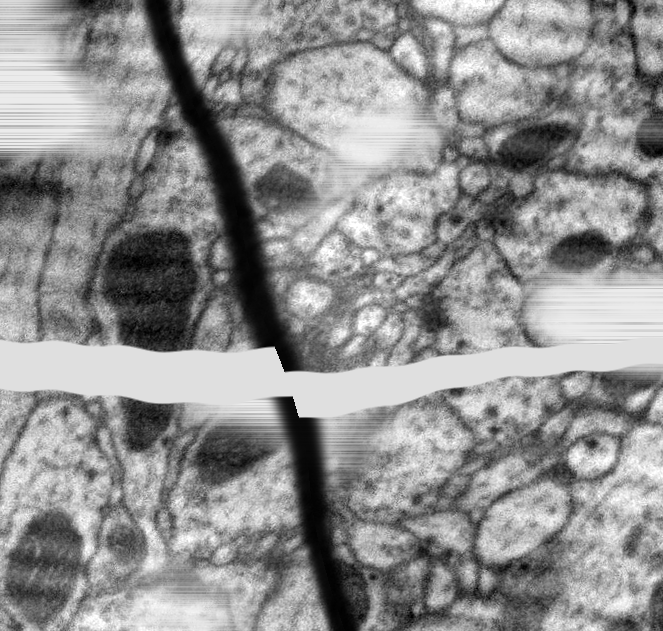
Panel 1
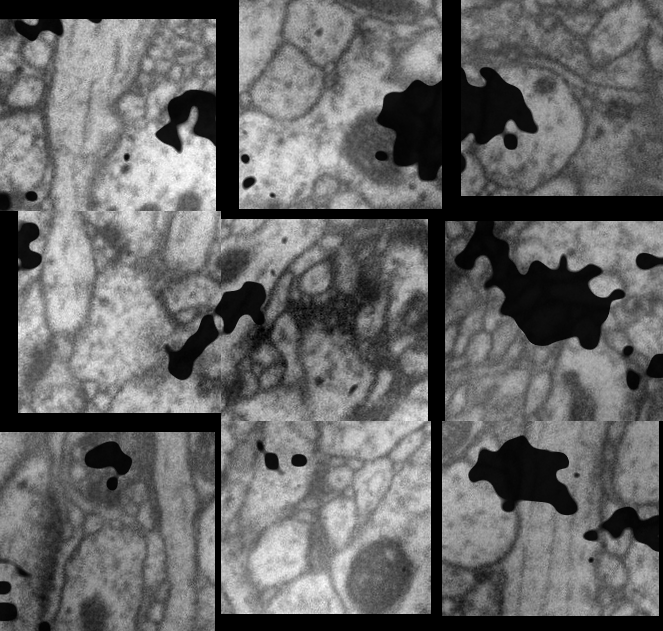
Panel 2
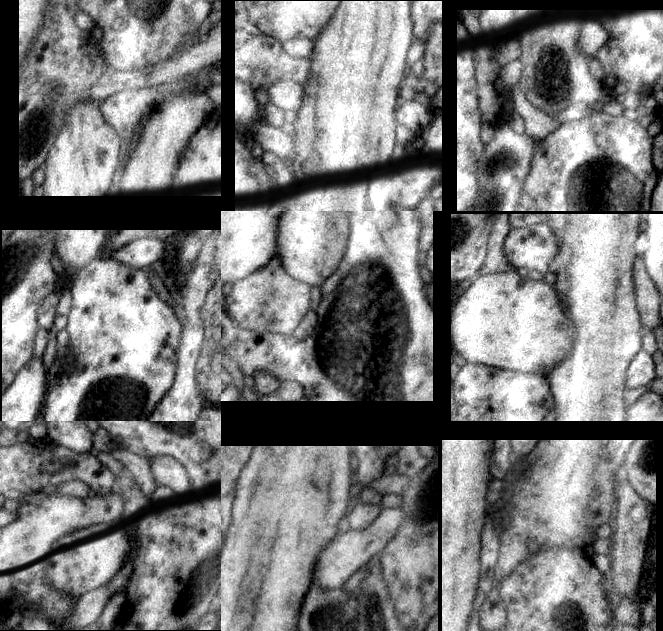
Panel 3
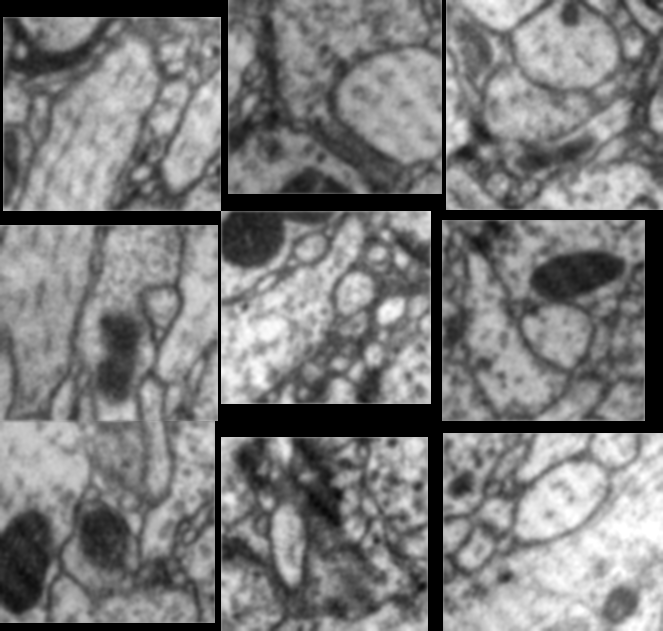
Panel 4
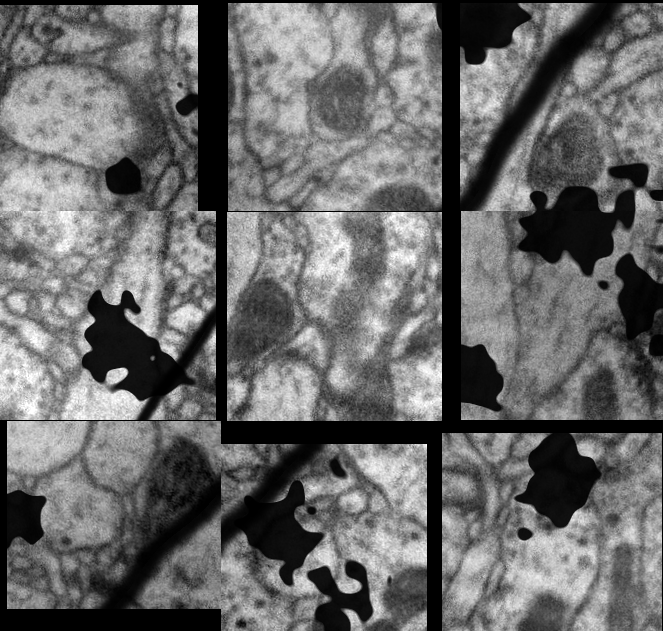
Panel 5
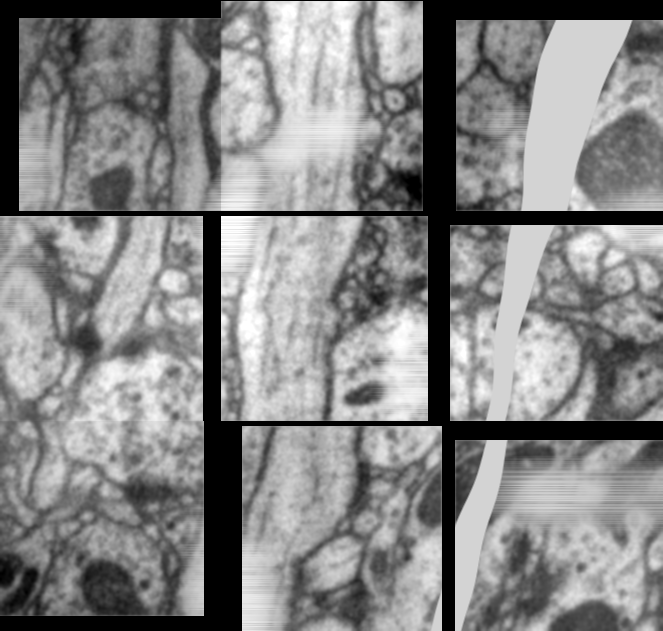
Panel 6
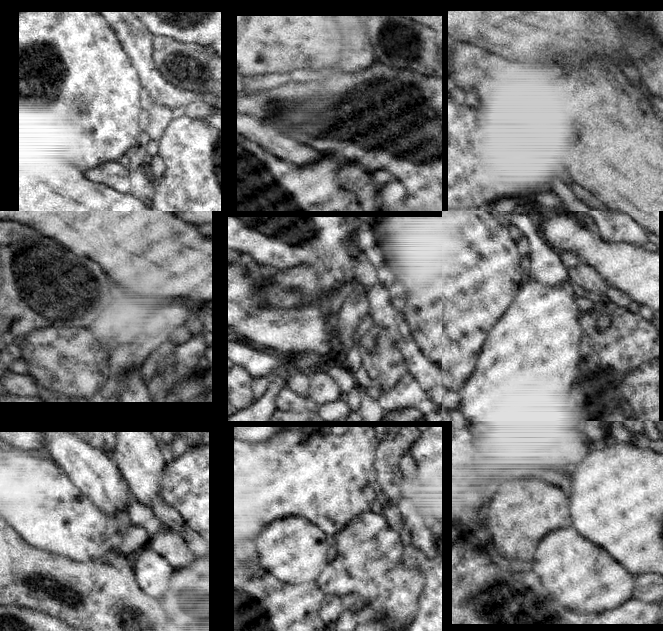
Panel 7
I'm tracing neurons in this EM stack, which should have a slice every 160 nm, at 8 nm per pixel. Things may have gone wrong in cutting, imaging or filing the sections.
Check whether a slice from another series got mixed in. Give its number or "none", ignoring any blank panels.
none

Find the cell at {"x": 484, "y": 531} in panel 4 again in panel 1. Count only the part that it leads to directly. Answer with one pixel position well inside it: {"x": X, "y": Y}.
{"x": 441, "y": 590}

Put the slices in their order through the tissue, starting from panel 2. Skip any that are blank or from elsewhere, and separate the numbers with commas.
2, 6, 3, 5, 7, 1, 4

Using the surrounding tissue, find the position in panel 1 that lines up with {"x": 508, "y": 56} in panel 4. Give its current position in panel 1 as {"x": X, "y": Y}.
{"x": 486, "y": 37}

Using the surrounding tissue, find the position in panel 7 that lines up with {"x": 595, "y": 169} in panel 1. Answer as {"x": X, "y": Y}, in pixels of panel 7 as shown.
{"x": 427, "y": 613}

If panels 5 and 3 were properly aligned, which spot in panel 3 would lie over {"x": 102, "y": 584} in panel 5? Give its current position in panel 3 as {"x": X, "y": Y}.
{"x": 288, "y": 371}

